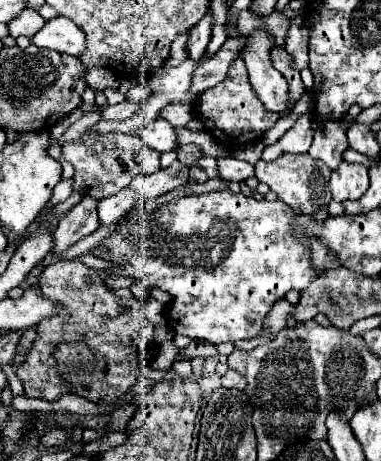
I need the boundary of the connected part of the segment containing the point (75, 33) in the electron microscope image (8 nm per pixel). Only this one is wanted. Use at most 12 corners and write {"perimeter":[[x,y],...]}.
{"perimeter":[[64,16],[48,20],[32,44],[82,56],[86,34]]}

